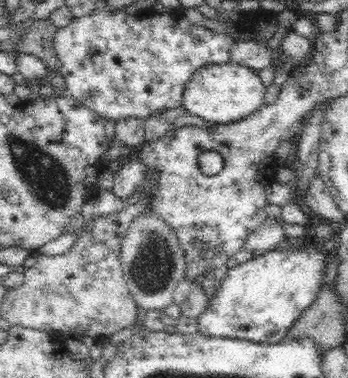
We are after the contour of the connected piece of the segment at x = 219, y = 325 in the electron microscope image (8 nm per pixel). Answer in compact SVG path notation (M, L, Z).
M306 238L311 247L291 247L287 251L267 251L253 259L229 268L217 287L217 294L209 300L207 310L197 318L199 333L209 337L233 338L258 344L275 344L287 338L295 321L317 300L322 289L321 280L328 263L328 253L315 239Z

